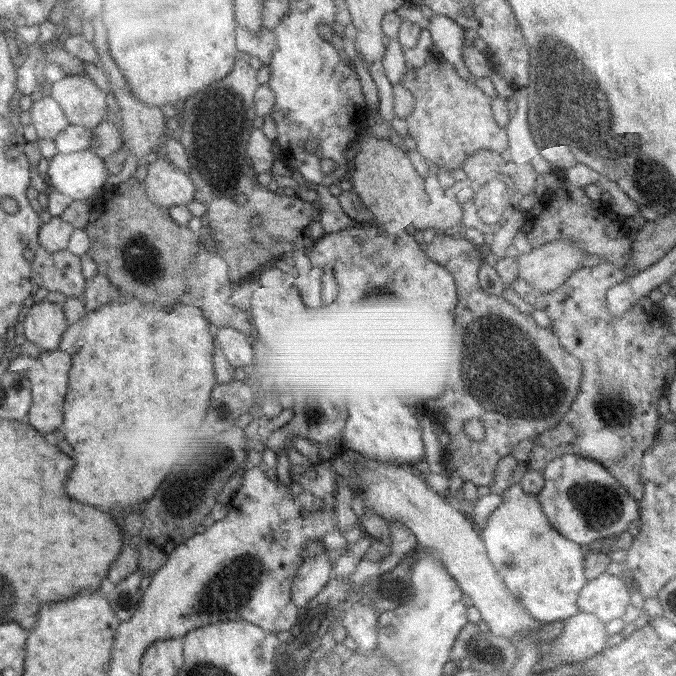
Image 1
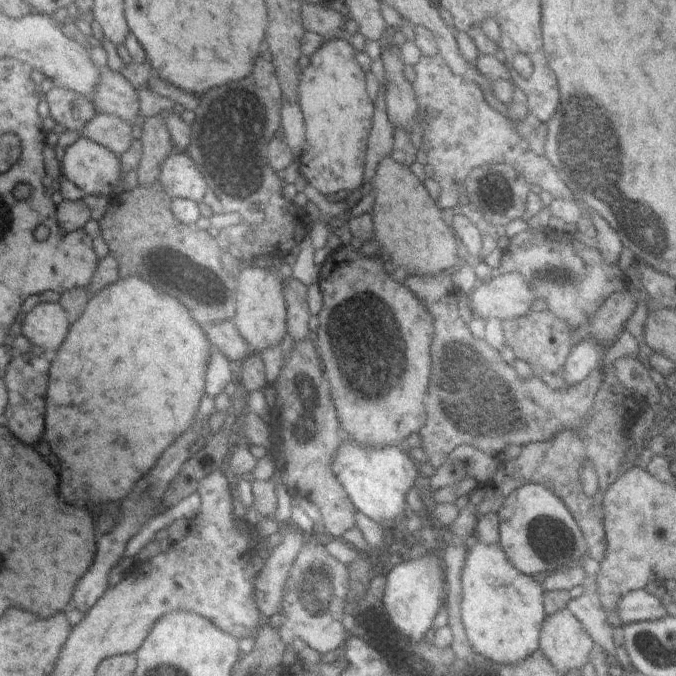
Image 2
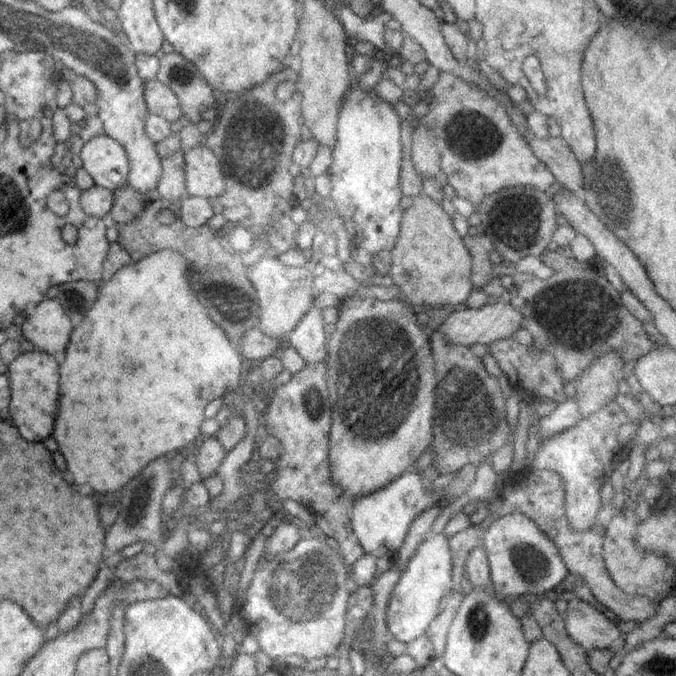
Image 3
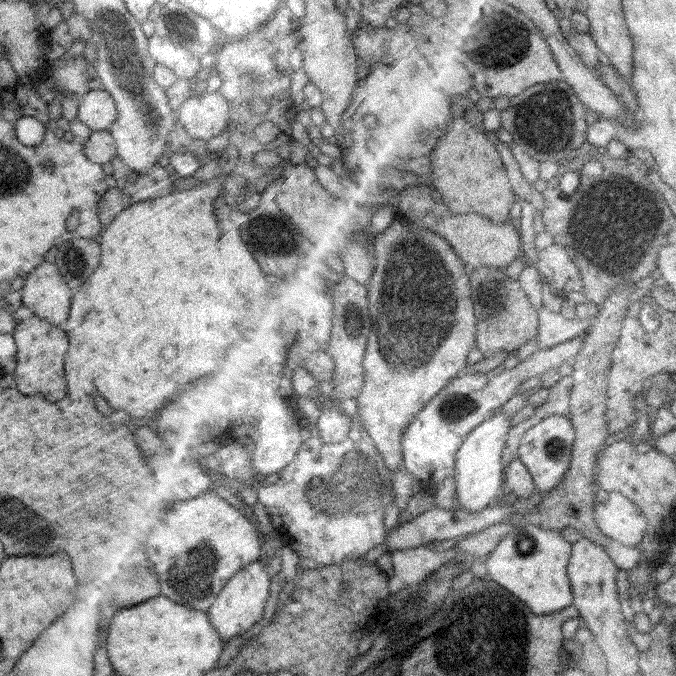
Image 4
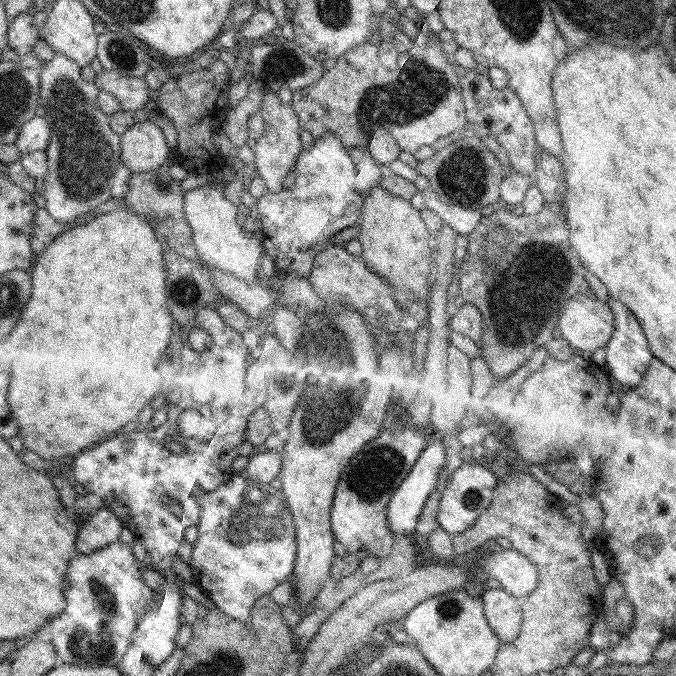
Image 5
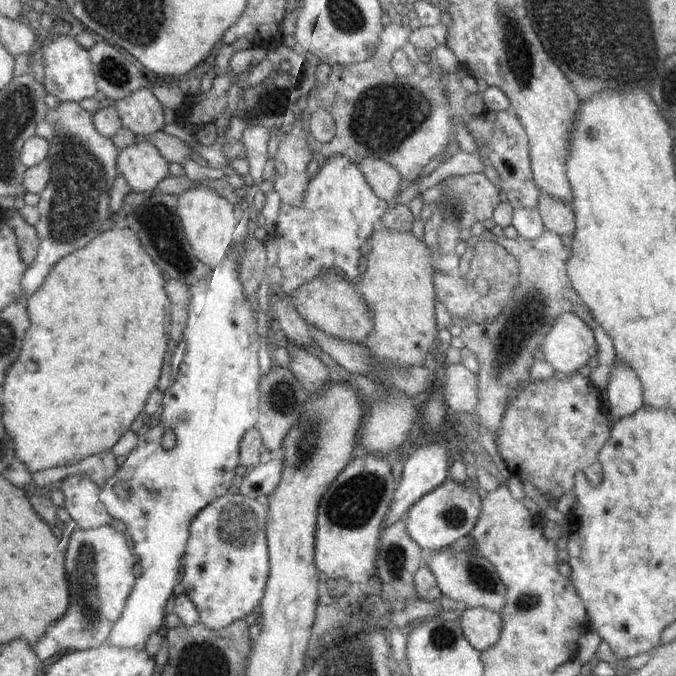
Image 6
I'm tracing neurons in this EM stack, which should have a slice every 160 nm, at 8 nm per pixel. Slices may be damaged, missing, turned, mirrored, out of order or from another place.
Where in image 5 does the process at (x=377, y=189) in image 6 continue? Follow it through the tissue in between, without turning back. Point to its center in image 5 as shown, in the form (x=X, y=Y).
(x=383, y=147)

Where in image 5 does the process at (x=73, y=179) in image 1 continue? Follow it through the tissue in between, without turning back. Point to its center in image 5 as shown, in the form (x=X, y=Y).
(x=34, y=137)

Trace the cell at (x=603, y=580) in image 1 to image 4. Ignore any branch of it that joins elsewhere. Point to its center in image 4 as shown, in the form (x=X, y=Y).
(x=595, y=578)

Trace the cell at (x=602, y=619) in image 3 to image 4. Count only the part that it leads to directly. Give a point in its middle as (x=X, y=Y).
(x=620, y=520)

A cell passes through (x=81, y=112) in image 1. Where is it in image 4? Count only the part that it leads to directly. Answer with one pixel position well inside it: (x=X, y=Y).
(x=183, y=64)

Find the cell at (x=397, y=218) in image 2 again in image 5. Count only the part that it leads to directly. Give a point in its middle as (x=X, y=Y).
(x=395, y=244)

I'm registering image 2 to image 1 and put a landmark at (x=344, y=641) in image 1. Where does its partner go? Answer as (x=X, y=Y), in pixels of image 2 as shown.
(x=305, y=658)

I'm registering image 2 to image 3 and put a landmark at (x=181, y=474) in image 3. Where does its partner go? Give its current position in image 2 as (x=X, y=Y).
(x=181, y=472)

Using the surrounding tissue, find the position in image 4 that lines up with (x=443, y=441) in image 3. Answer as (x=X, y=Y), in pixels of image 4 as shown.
(x=482, y=346)

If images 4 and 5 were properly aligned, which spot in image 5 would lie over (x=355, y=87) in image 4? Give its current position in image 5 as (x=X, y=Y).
(x=293, y=123)

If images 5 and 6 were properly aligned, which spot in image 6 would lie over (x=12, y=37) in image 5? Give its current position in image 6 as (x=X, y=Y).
(x=8, y=60)

